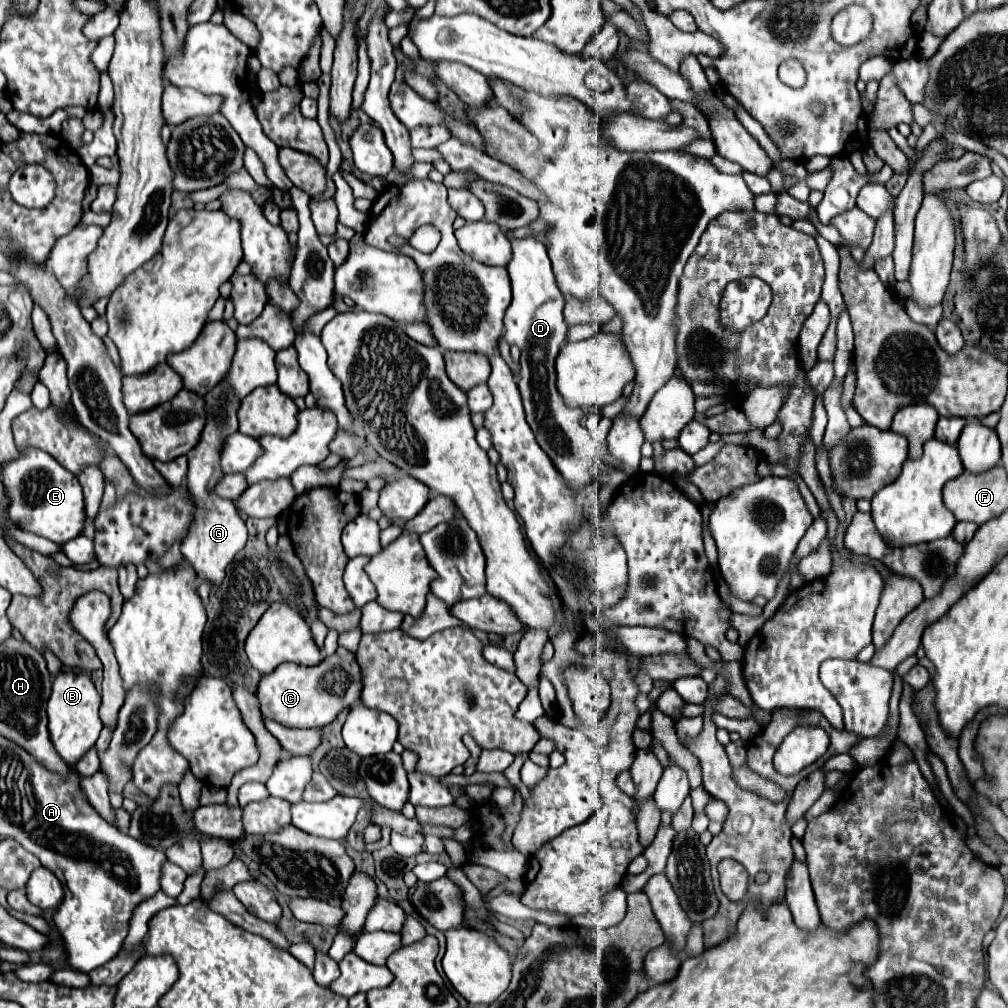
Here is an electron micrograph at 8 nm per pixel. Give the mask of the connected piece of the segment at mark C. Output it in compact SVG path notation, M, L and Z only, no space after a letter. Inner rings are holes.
M338 648L334 656L324 658L318 666L280 664L272 674L260 678L256 698L264 718L272 718L288 728L320 728L330 724L344 708L360 698L362 674L352 652Z

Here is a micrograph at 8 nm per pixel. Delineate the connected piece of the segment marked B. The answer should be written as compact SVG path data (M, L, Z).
M58 672L52 682L52 696L48 700L48 730L58 754L74 766L98 740L102 722L98 716L100 694L86 672Z

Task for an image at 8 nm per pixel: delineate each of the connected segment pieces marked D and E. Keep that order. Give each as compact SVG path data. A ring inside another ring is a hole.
M506 232L510 244L512 244L512 260L508 262L508 274L510 274L510 282L512 282L512 304L506 310L504 316L504 338L512 344L516 344L520 348L520 380L518 380L518 390L524 402L524 410L526 410L526 422L530 424L530 428L536 434L536 440L540 444L540 448L552 458L552 462L556 464L556 468L560 470L560 474L564 476L564 480L568 482L570 488L582 488L594 480L600 480L602 484L614 484L620 486L628 476L612 466L606 466L600 454L600 444L596 440L592 440L588 428L584 428L580 422L584 418L584 410L580 408L568 408L564 404L564 400L560 398L558 390L556 390L556 370L554 370L554 360L560 352L560 342L564 342L568 326L564 322L562 310L564 310L564 296L560 294L556 280L554 280L554 272L550 266L550 258L546 254L546 246L534 238L512 238Z
M30 448L20 454L18 460L12 460L2 470L2 482L8 488L10 496L10 518L22 530L44 536L56 544L64 544L64 554L74 564L88 564L96 558L94 542L80 534L84 530L84 494L76 476L62 468L52 456L38 448ZM74 538L74 540L72 540ZM70 540L70 542L68 542Z

